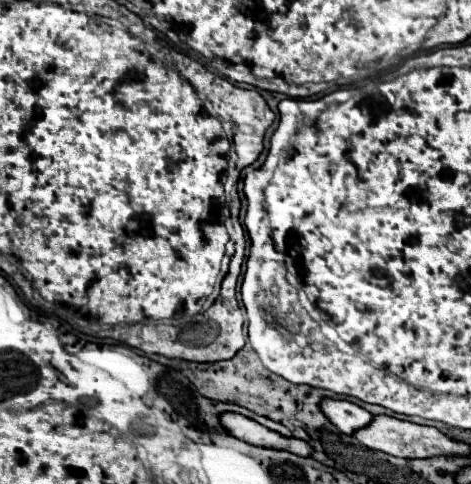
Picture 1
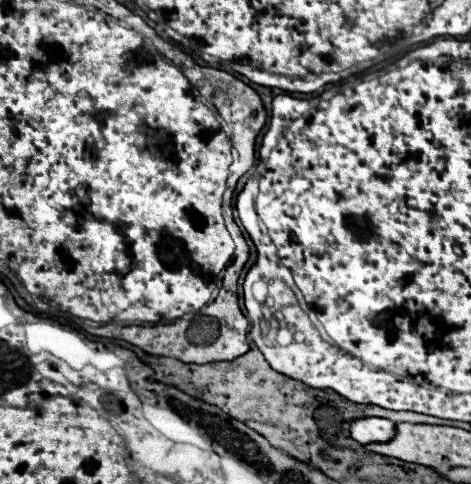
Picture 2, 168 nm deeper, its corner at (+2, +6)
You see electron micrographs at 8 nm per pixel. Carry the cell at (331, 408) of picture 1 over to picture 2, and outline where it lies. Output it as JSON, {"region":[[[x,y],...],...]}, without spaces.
{"region":[[[361,418],[353,420],[351,424],[351,438],[355,438],[359,444],[369,444],[369,442],[387,442],[395,434],[395,424],[385,418]]]}

